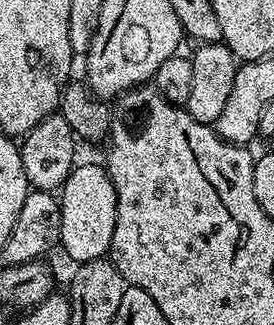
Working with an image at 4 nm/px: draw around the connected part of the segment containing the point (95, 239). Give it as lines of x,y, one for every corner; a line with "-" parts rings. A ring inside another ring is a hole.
78,163
67,182
59,189
61,201
61,243
73,262
82,264
100,260
111,246
117,217
117,195
109,177
109,169
97,164

